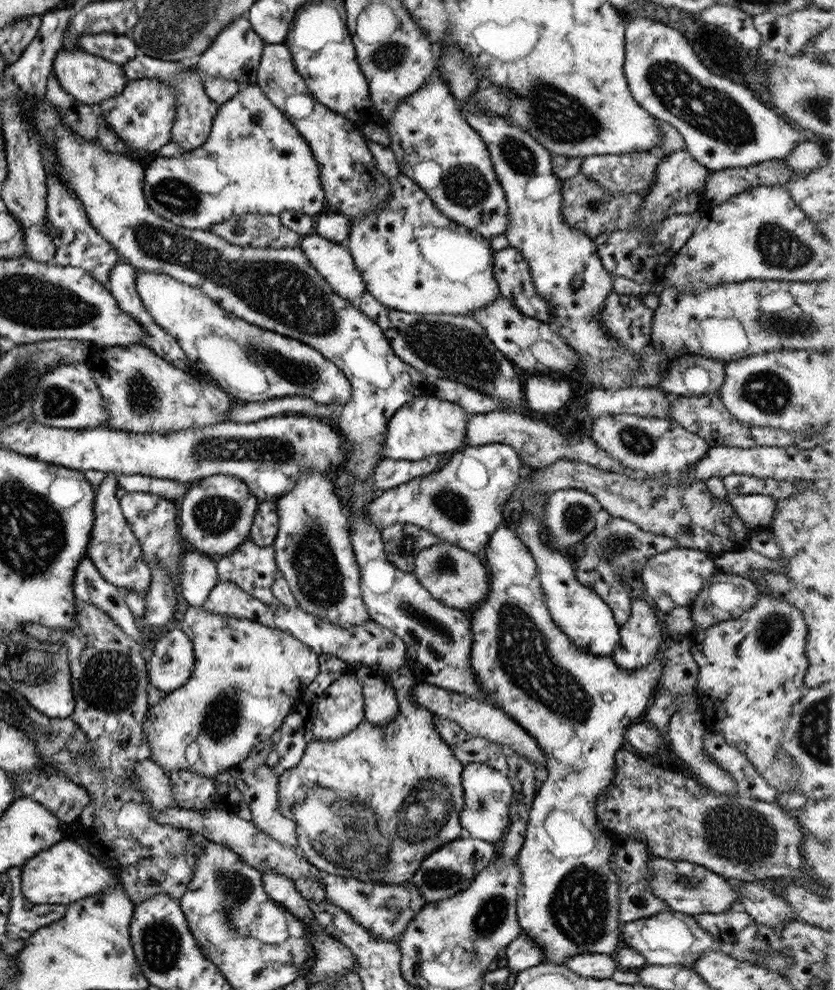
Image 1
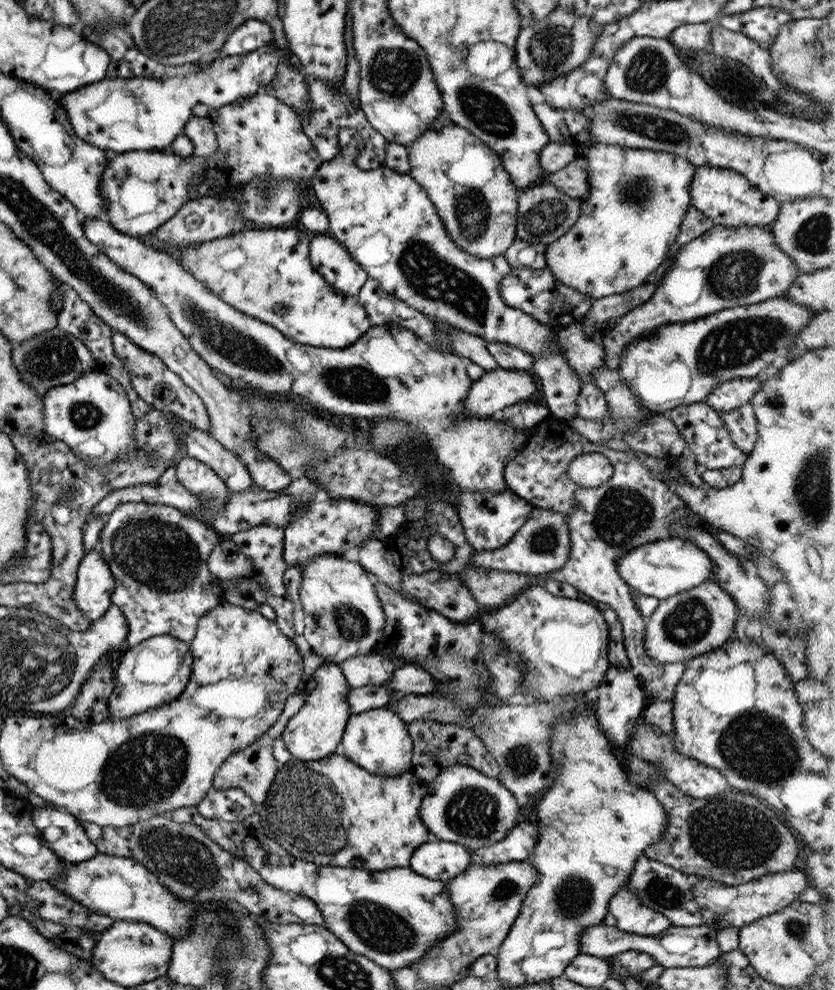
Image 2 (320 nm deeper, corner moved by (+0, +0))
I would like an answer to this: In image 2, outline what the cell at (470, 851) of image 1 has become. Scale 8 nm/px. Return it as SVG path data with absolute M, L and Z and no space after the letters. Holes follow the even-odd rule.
M432 839L415 848L408 867L427 877L449 883L470 865L470 850L459 844Z

